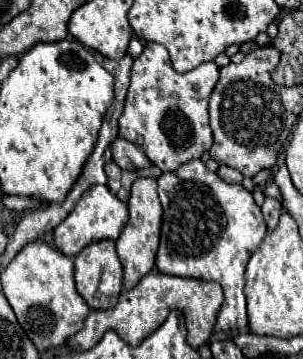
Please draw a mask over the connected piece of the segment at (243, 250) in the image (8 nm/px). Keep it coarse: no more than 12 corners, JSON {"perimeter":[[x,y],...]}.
{"perimeter":[[201,160],[161,174],[159,272],[219,282],[217,332],[249,332],[267,230]]}

